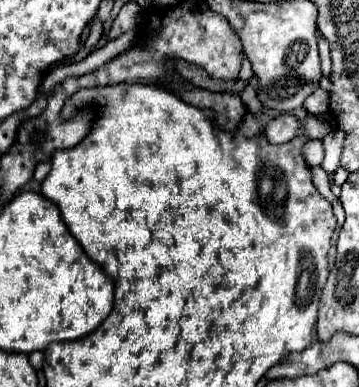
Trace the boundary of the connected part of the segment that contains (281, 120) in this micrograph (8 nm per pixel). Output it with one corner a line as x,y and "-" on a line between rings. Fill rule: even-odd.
280,114
264,128
264,136
270,144
286,144
298,134
298,130
300,122
292,114

